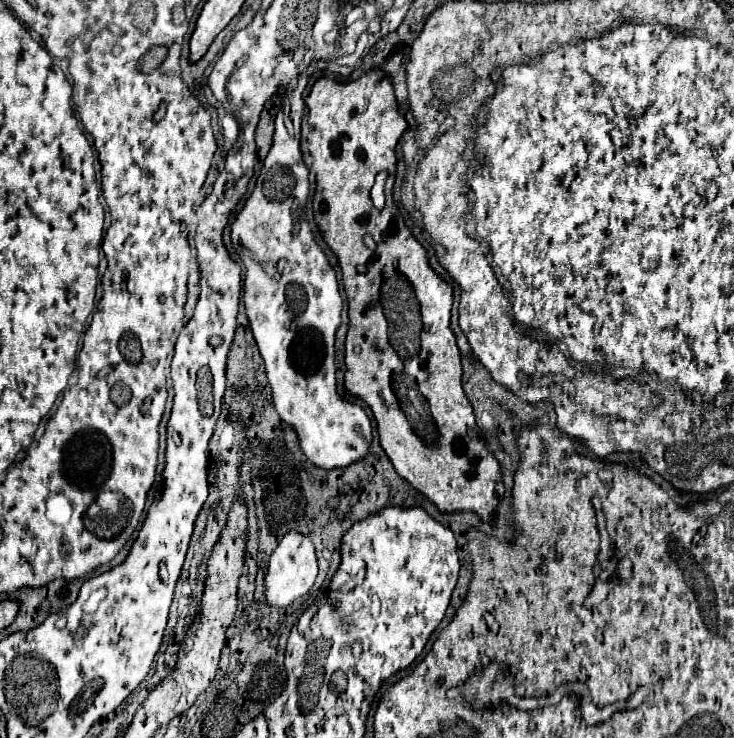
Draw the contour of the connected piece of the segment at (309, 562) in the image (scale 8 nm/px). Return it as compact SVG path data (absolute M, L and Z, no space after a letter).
M295 530L287 532L281 538L275 552L271 554L269 568L267 568L267 574L265 574L267 604L273 606L273 608L289 606L291 602L295 602L297 598L301 598L301 596L305 596L309 592L315 578L317 578L317 558L315 558L313 542L301 532L295 532Z

